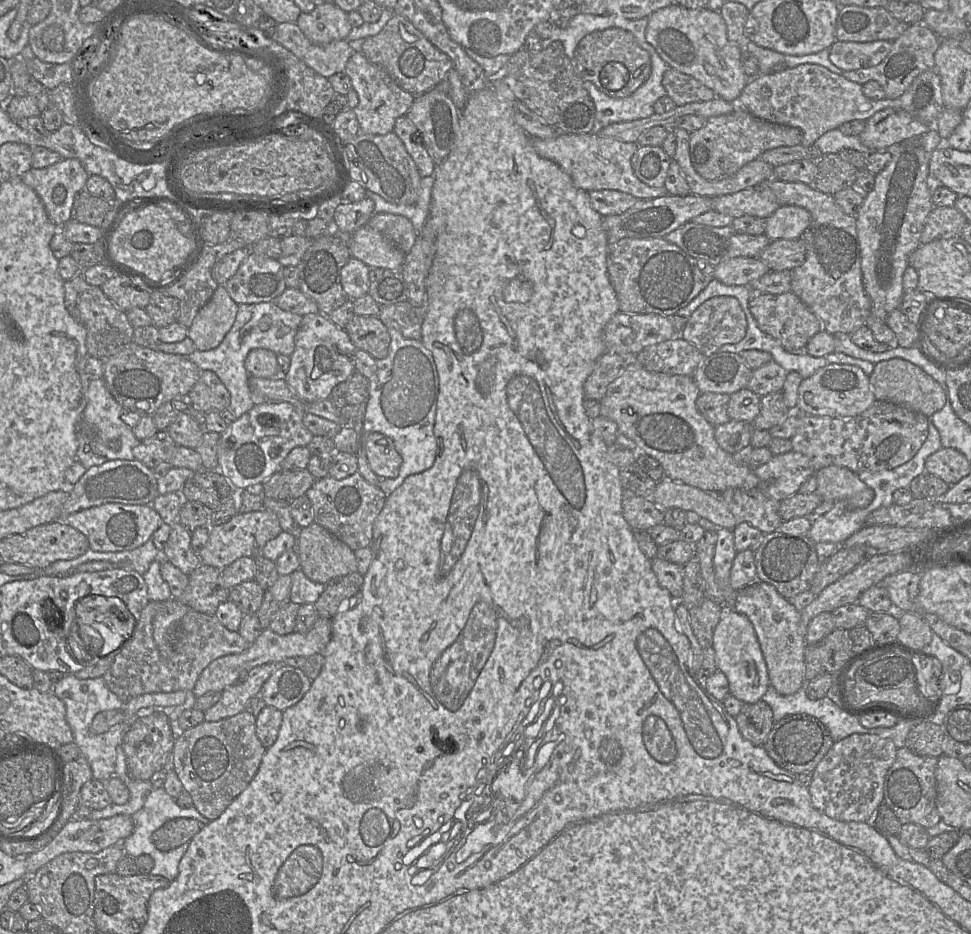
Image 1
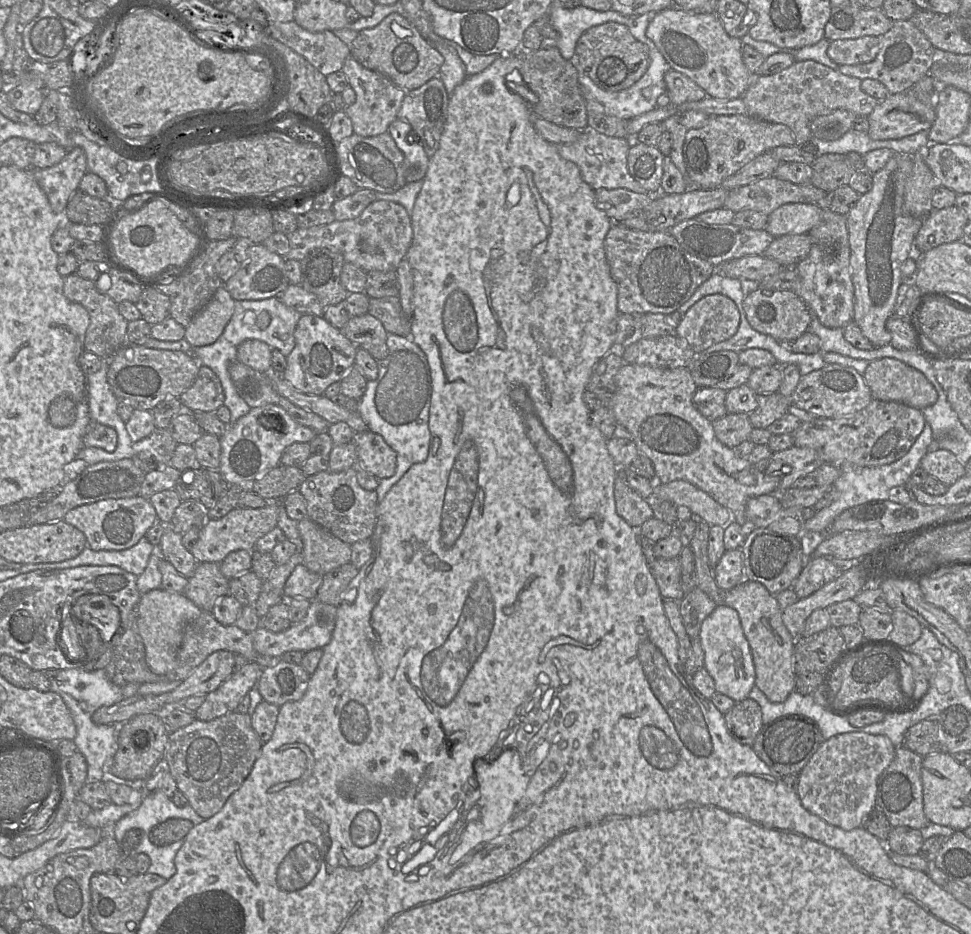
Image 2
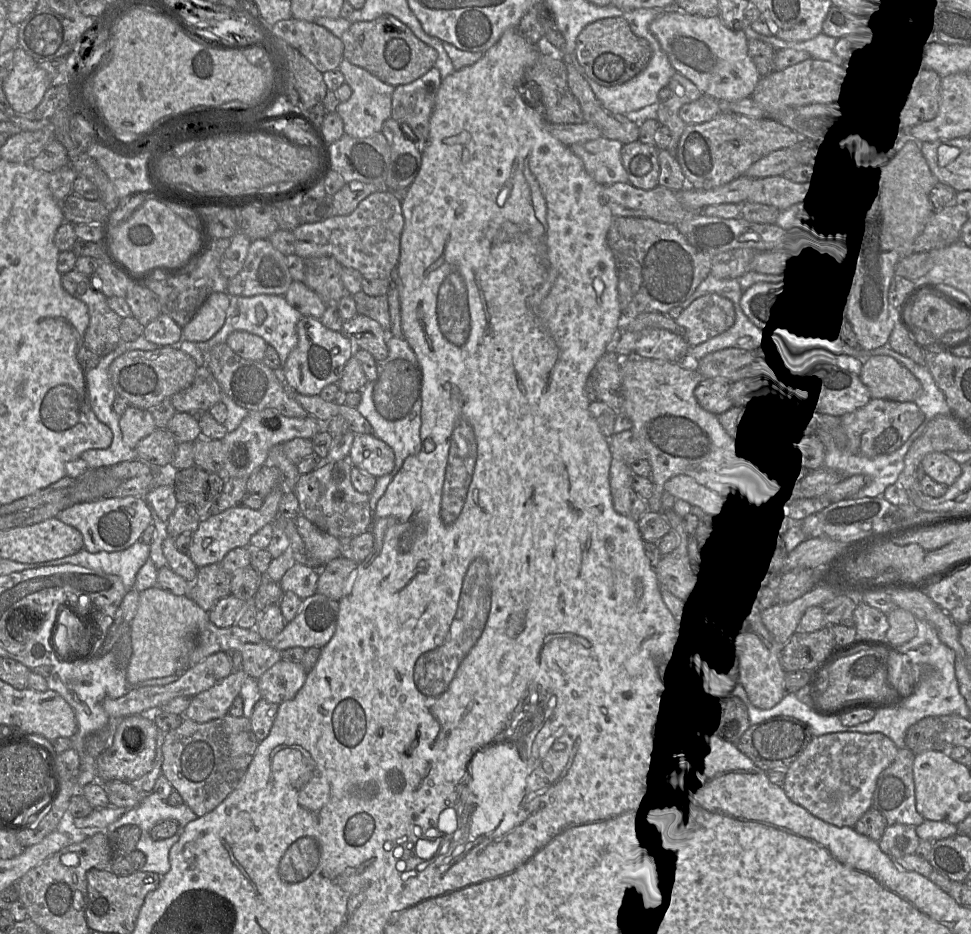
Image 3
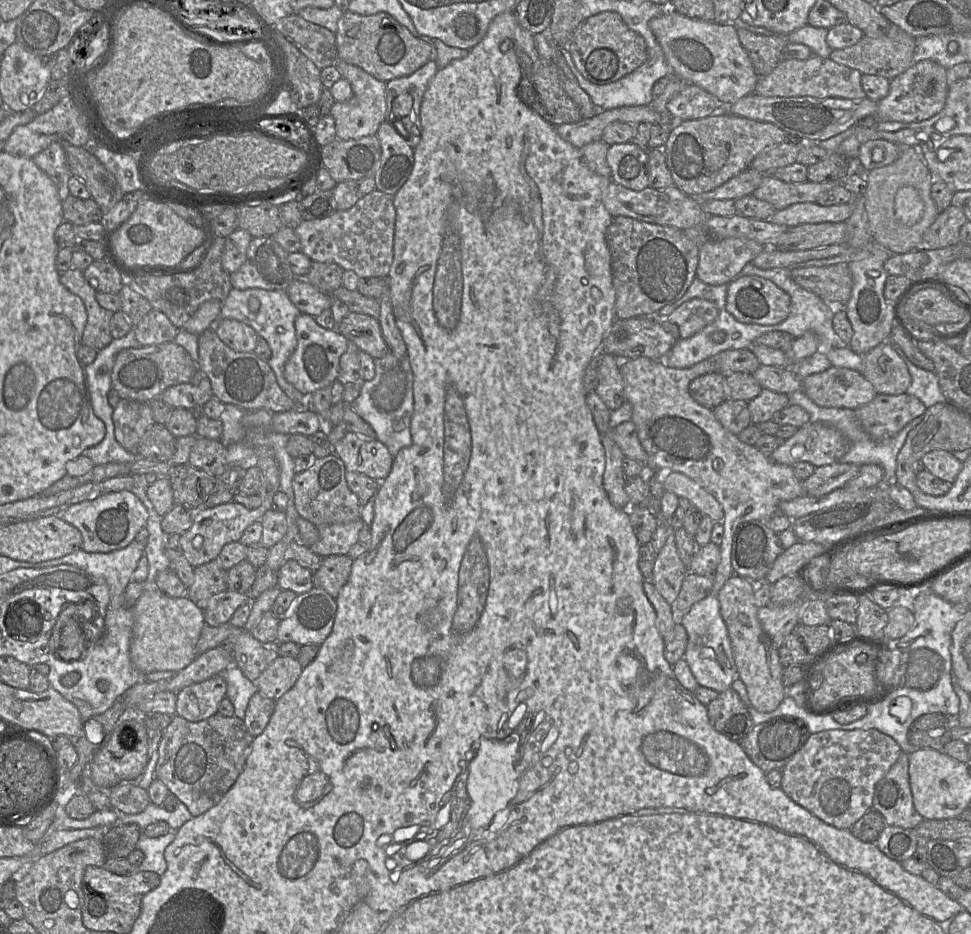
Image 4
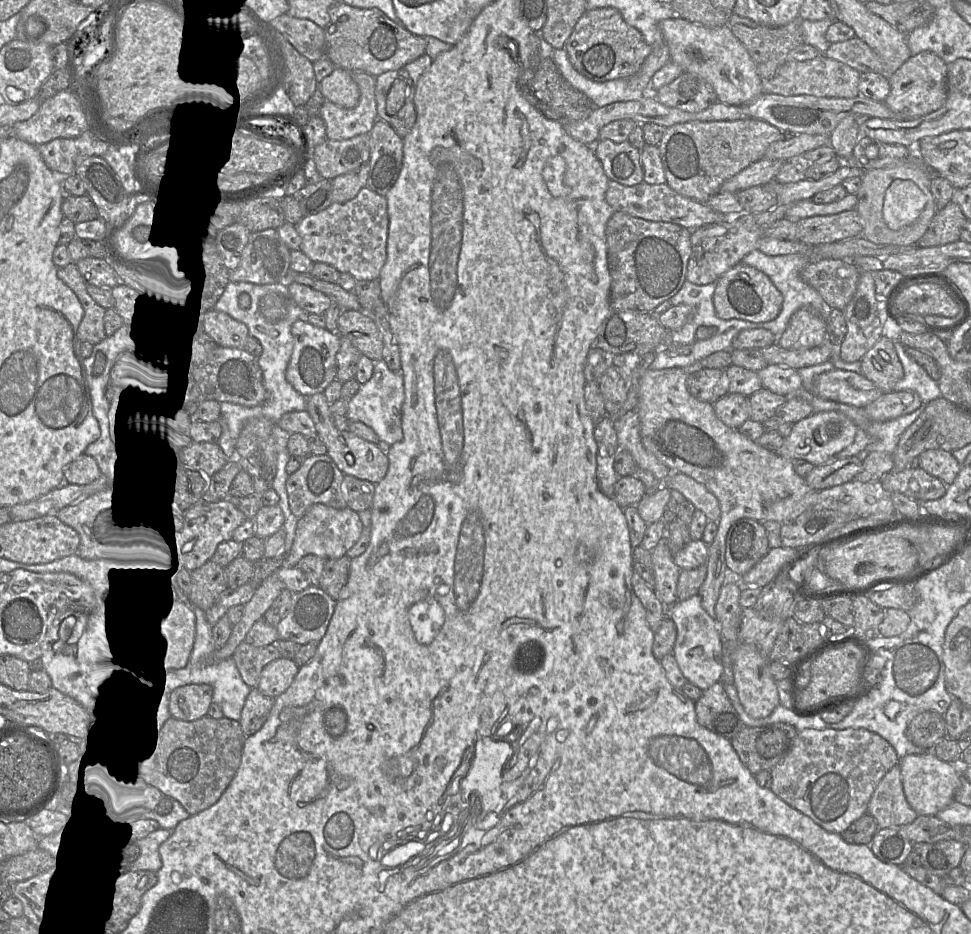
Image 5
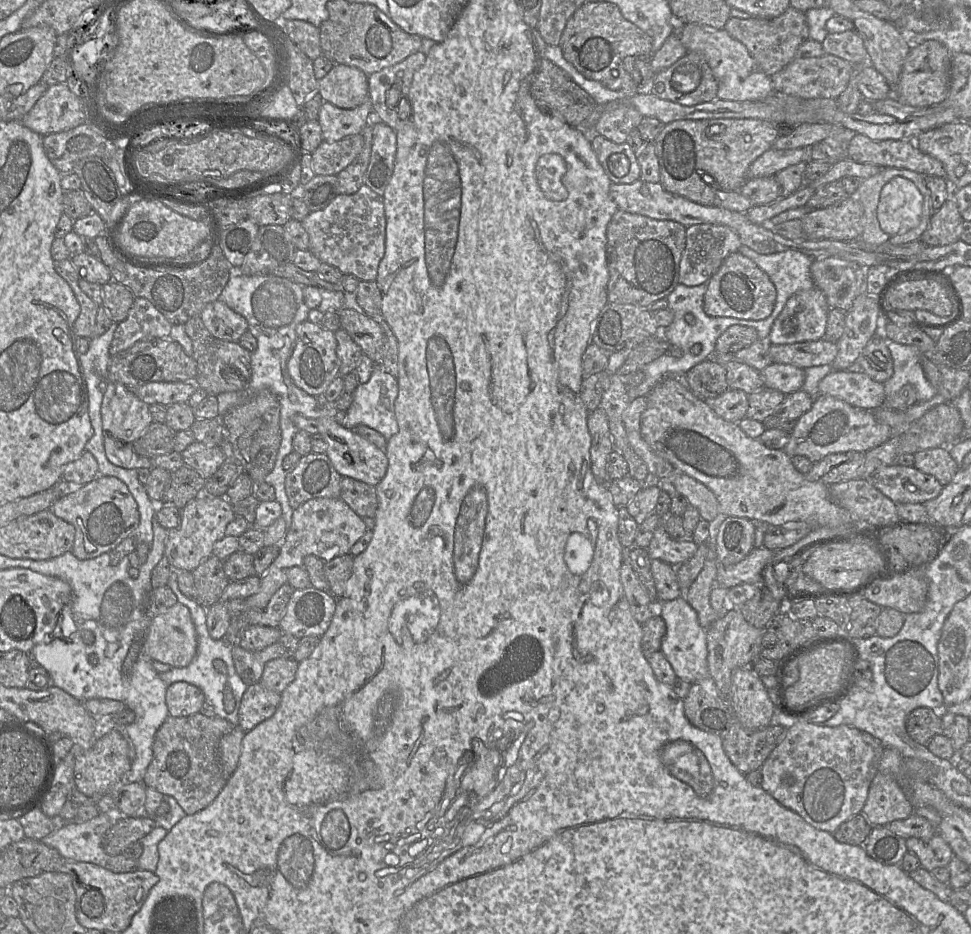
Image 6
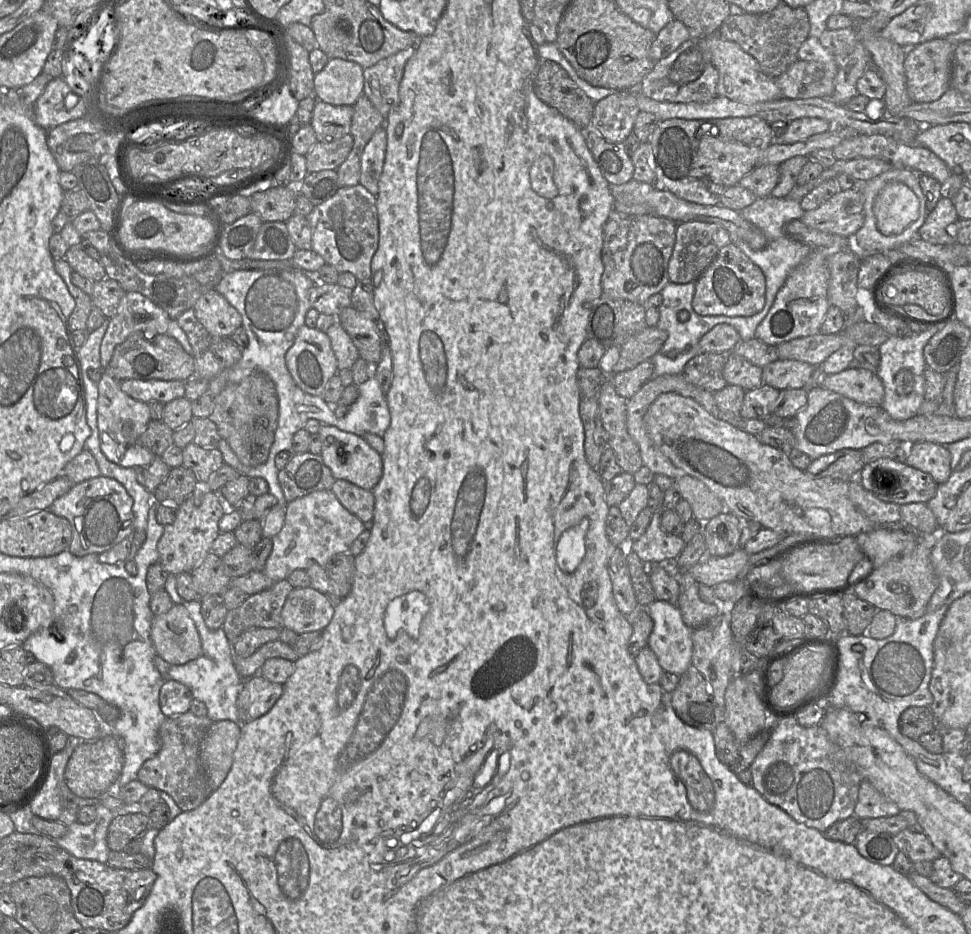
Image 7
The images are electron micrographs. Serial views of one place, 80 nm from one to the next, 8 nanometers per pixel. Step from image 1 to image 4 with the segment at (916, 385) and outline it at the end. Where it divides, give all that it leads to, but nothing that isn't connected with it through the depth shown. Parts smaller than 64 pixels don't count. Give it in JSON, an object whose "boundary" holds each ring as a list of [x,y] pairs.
{"boundary":[[[889,341],[877,345],[863,355],[862,375],[879,395],[906,393],[911,384],[911,376],[904,361]]]}

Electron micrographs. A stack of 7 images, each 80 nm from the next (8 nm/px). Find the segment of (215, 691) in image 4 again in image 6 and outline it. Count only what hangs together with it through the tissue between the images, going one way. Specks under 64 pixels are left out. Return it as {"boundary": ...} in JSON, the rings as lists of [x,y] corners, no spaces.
{"boundary":[[[179,681],[167,686],[165,700],[170,716],[184,717],[200,713],[205,695],[197,686]]]}

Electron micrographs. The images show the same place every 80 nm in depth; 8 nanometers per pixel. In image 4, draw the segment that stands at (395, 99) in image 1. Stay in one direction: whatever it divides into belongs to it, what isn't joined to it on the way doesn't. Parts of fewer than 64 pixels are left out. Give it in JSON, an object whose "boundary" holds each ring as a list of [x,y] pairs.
{"boundary":[[[337,60],[335,66],[353,90],[353,96],[349,101],[335,102],[329,113],[335,120],[337,139],[352,140],[376,135],[379,126],[386,120],[386,83],[345,61]]]}

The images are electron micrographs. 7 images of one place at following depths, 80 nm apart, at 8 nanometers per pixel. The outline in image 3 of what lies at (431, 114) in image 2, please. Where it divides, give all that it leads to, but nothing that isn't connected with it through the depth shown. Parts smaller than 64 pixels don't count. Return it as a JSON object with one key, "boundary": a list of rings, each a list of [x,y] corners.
{"boundary":[[[432,67],[417,80],[406,85],[396,86],[392,94],[391,119],[401,124],[405,137],[415,142],[421,152],[427,146],[429,139],[430,117],[441,81],[439,70]]]}

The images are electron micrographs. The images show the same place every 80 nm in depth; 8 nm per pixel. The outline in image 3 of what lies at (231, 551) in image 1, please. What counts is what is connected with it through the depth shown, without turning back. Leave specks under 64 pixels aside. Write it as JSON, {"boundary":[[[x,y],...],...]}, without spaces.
{"boundary":[[[284,487],[274,489],[264,498],[262,507],[257,510],[240,504],[219,514],[205,515],[196,531],[192,533],[192,541],[187,553],[194,564],[198,568],[210,564],[219,564],[230,550],[247,547],[251,537],[256,532],[265,525],[272,525],[278,519],[278,507],[283,494]]]}

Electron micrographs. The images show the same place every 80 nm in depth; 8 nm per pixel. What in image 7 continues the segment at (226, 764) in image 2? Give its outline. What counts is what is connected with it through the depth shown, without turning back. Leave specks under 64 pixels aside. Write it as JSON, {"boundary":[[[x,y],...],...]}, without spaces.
{"boundary":[[[191,712],[166,717],[159,728],[160,749],[154,757],[143,763],[138,771],[137,779],[149,788],[169,794],[182,811],[191,811],[200,806],[212,792],[199,764],[200,744],[212,723],[213,721],[207,716],[199,717]]]}

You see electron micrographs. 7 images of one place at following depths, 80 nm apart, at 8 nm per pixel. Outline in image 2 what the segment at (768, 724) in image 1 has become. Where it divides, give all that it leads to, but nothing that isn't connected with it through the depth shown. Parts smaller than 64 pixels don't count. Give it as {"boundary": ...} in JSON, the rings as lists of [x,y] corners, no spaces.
{"boundary":[[[749,698],[736,702],[734,707],[724,715],[724,719],[732,737],[739,743],[750,747],[763,725],[759,704]]]}

